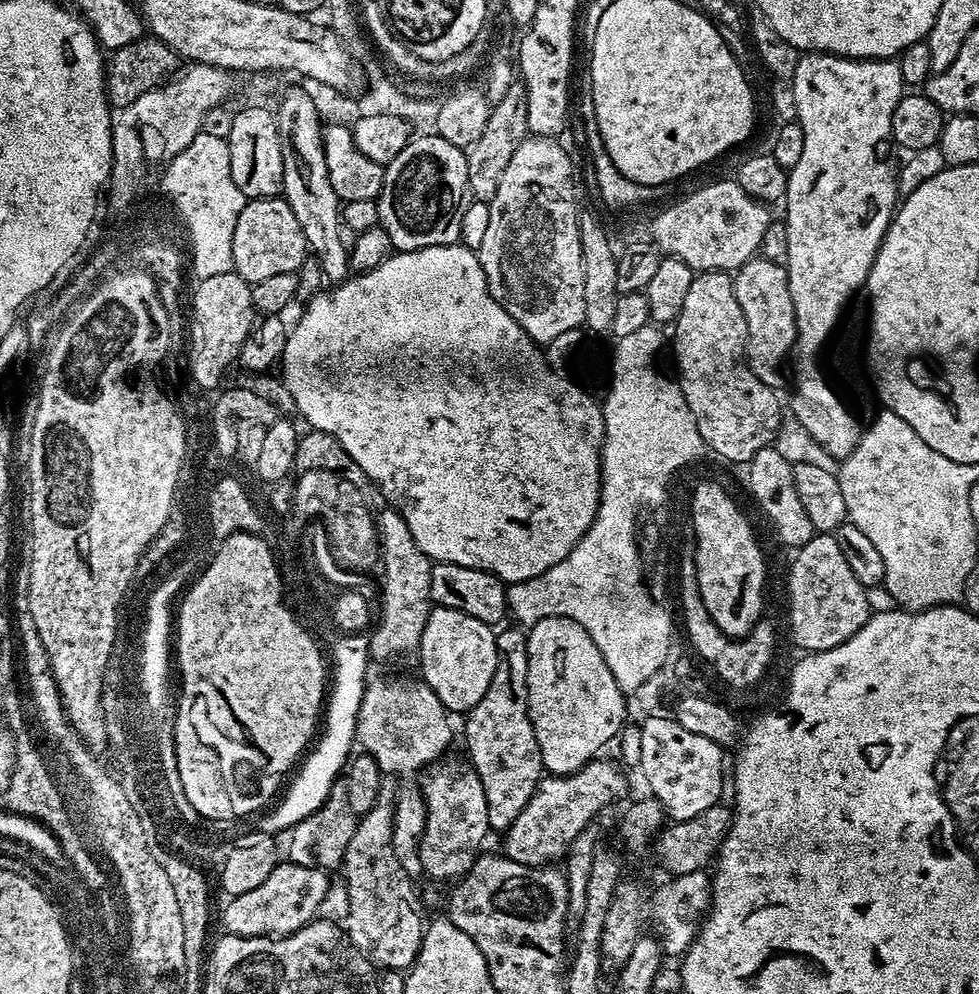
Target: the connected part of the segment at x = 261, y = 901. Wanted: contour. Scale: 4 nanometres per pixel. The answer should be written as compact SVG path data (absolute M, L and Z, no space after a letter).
M291 862L277 863L276 869L254 890L231 897L224 908L225 933L234 936L271 936L279 938L296 932L317 915L320 903L328 896L329 873L323 868L307 868Z

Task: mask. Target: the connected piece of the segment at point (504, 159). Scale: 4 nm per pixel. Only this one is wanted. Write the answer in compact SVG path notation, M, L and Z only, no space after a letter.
M514 82L510 90L506 90L502 102L492 105L490 118L486 118L486 130L482 130L482 138L474 142L467 149L468 165L468 191L472 200L483 204L491 204L494 194L498 194L498 182L502 182L502 174L506 174L506 166L510 166L510 158L522 146L522 142L528 139L528 115L526 114L526 90L523 83Z

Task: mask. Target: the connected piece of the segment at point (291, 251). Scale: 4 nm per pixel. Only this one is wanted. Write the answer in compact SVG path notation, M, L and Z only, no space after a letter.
M280 196L248 200L234 226L232 271L248 284L257 284L277 274L299 273L302 262L310 254L306 234L294 218L294 210Z

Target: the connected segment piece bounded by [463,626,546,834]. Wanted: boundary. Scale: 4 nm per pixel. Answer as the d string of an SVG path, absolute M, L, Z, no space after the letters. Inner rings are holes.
M511 627L505 632L496 632L496 665L494 678L490 678L490 690L486 690L486 694L482 694L482 702L478 702L478 706L474 706L463 717L464 744L468 747L469 758L472 759L470 768L478 774L482 790L486 794L488 827L495 831L497 828L497 833L500 834L507 832L518 814L526 810L546 772L538 738L534 734L534 726L528 713L528 638L523 627Z

